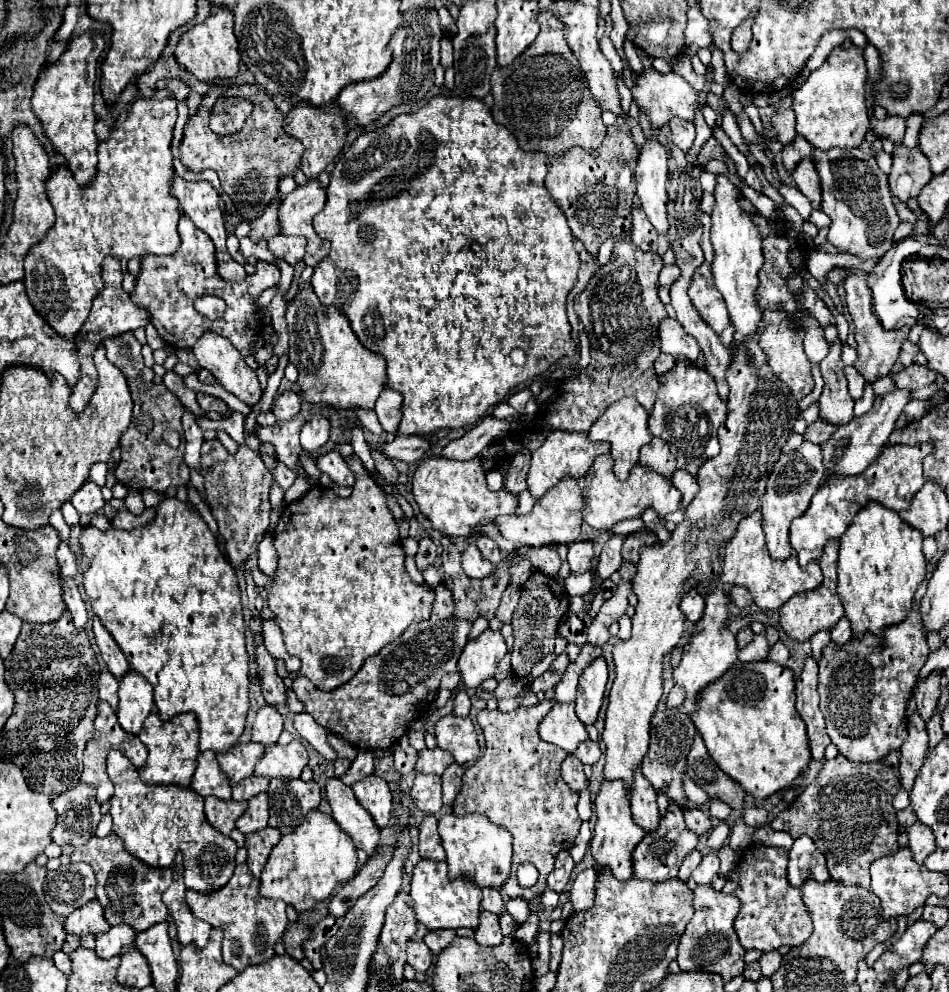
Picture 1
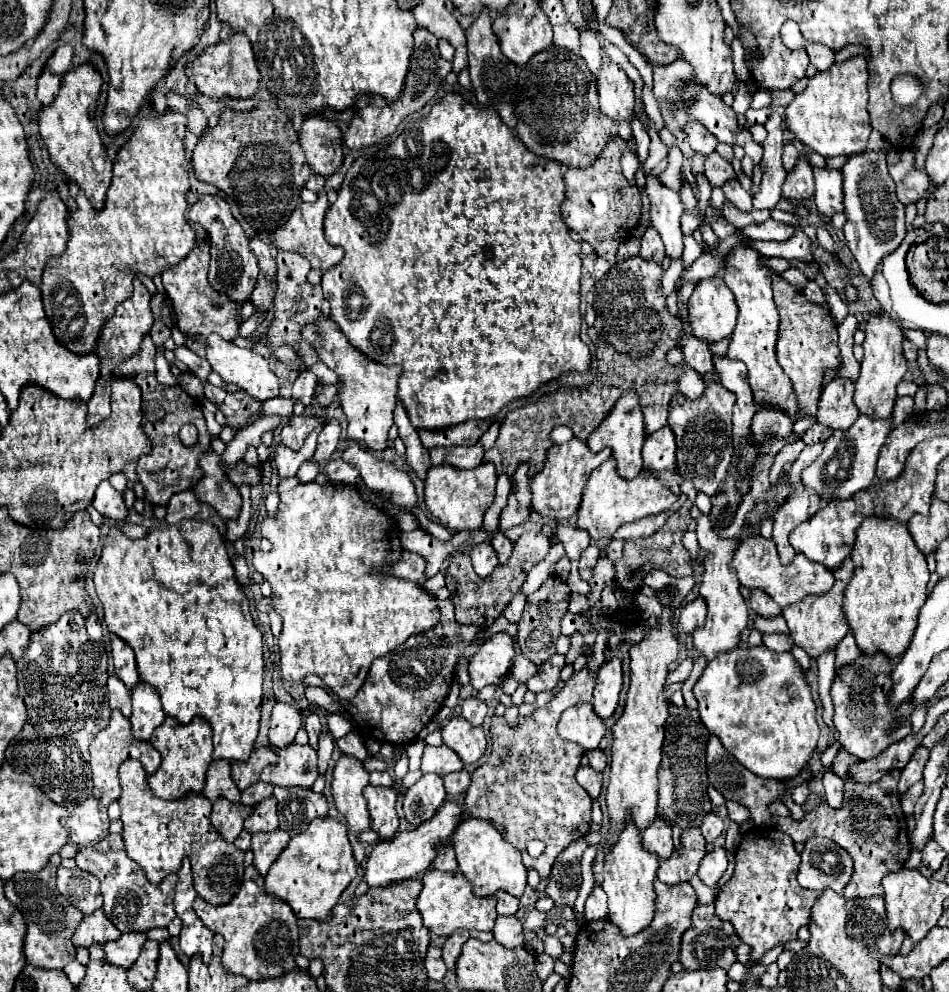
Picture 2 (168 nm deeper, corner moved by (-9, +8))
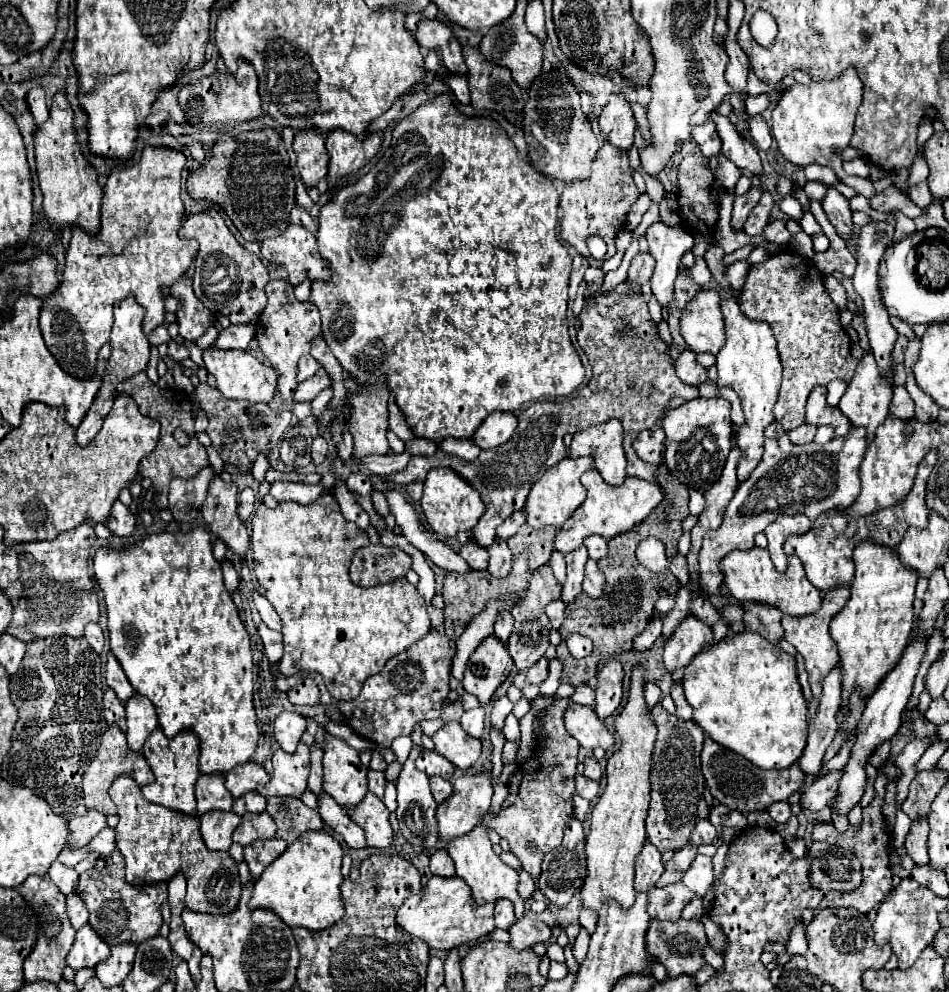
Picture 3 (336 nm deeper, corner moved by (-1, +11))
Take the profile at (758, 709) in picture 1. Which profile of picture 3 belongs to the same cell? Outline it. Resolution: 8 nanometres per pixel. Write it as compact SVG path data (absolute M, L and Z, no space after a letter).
M743 631L743 633L733 633L725 639L721 639L719 643L711 645L707 651L701 651L683 671L683 691L685 691L685 699L689 701L689 705L693 707L693 721L719 745L725 745L727 749L747 757L749 761L753 761L755 765L759 765L761 769L785 769L793 763L797 763L797 759L801 757L805 743L807 743L807 701L801 693L801 685L797 681L797 673L795 673L795 659L791 655L787 655L785 651L781 651L777 645L769 645L769 641L765 641L765 637L761 637L759 633L753 631Z

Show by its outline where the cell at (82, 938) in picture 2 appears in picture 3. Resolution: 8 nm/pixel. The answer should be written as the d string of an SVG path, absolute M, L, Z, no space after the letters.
M83 925L77 931L75 943L67 955L67 965L73 971L79 971L83 967L95 969L107 957L109 957L109 945L105 945L101 941L101 937L97 937L97 933L93 933L93 929L89 929L89 925Z

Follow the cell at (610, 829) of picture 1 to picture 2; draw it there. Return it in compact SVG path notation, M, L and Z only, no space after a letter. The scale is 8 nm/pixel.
M627 816L625 826L617 834L617 842L603 860L603 890L609 896L609 920L621 928L623 936L641 932L641 928L645 928L645 924L653 918L653 882L659 868L657 858L657 854L645 850L639 828L633 824L633 818Z

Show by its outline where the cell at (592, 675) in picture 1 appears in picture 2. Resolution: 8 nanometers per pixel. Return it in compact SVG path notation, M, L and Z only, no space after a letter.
M617 656L609 658L597 674L597 684L593 690L593 710L599 718L607 720L619 702L619 692L621 692L623 676L621 676L621 660Z

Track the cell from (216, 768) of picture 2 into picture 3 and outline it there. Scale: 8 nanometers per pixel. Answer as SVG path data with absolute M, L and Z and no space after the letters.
M217 773L217 777L199 775L195 785L195 797L197 797L199 815L207 811L231 811L231 805L233 805L233 797L227 791L225 779L221 773Z

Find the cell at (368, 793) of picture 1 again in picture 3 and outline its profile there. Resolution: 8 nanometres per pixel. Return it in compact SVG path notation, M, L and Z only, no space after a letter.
M367 793L363 801L347 809L347 815L365 831L367 847L385 849L391 845L393 829L389 823L389 811L377 795Z

